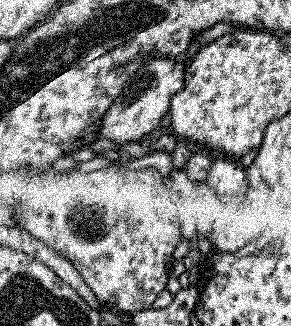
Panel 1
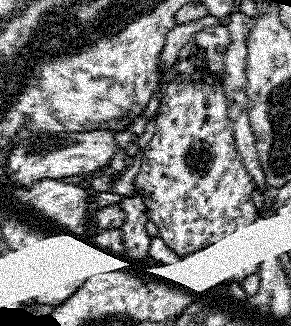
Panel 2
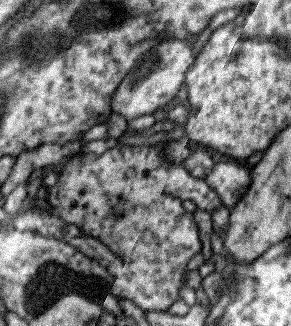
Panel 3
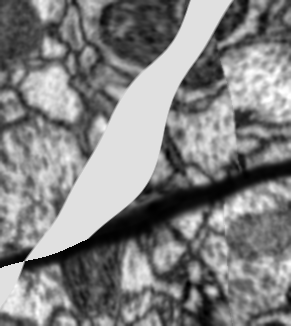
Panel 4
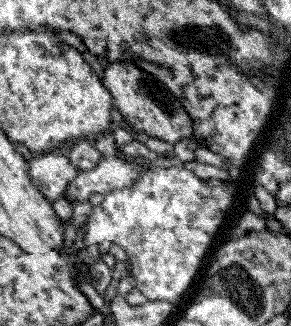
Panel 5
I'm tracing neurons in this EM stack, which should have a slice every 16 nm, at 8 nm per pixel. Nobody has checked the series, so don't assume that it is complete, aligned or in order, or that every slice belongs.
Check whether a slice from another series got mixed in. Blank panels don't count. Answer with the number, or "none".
4

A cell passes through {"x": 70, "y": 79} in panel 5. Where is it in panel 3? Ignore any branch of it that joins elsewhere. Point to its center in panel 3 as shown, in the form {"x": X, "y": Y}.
{"x": 235, "y": 100}

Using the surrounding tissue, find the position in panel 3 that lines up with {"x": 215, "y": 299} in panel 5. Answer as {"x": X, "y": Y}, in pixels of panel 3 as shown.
{"x": 73, "y": 296}

